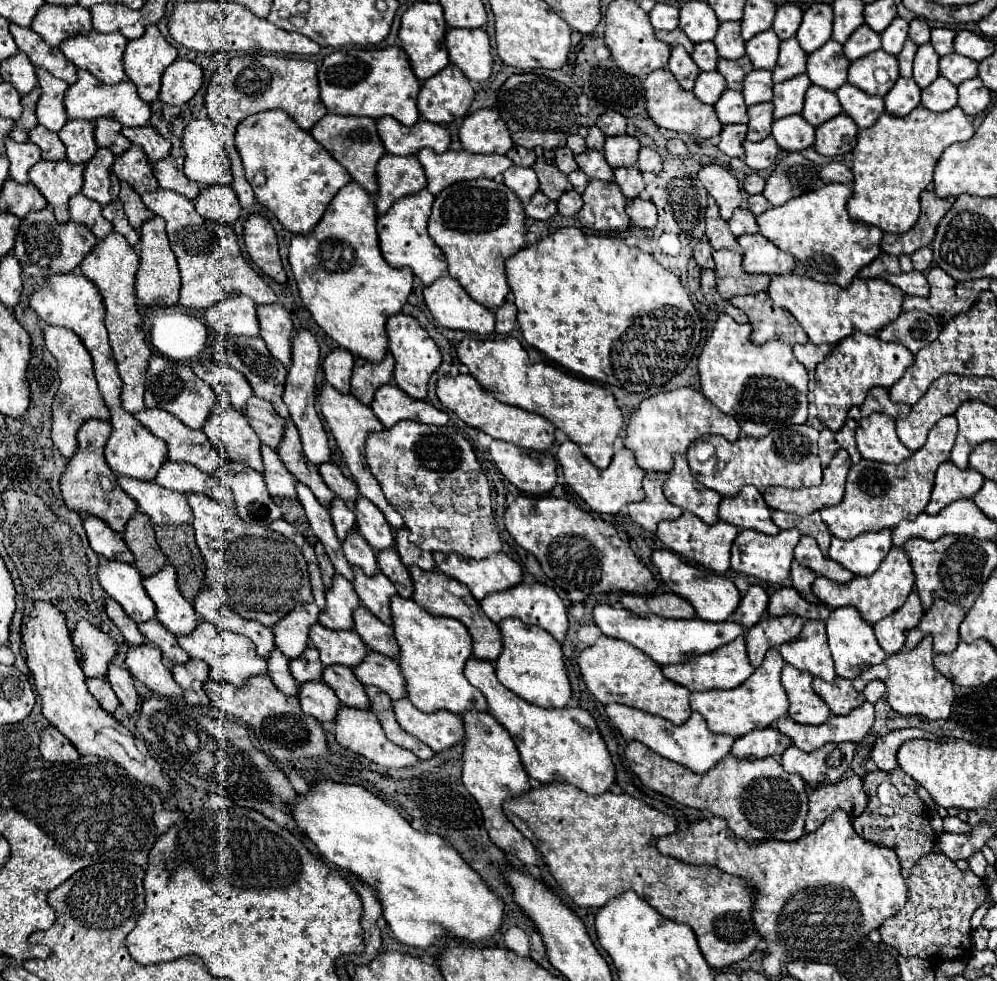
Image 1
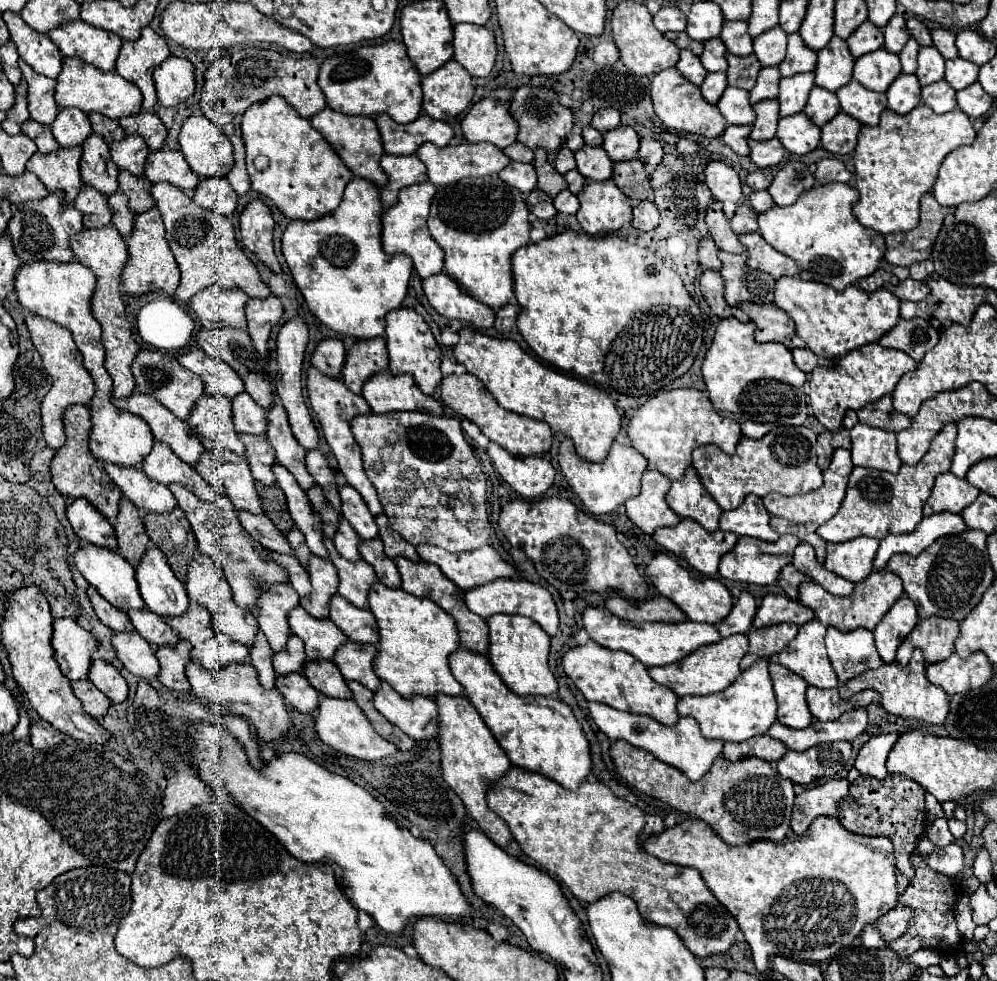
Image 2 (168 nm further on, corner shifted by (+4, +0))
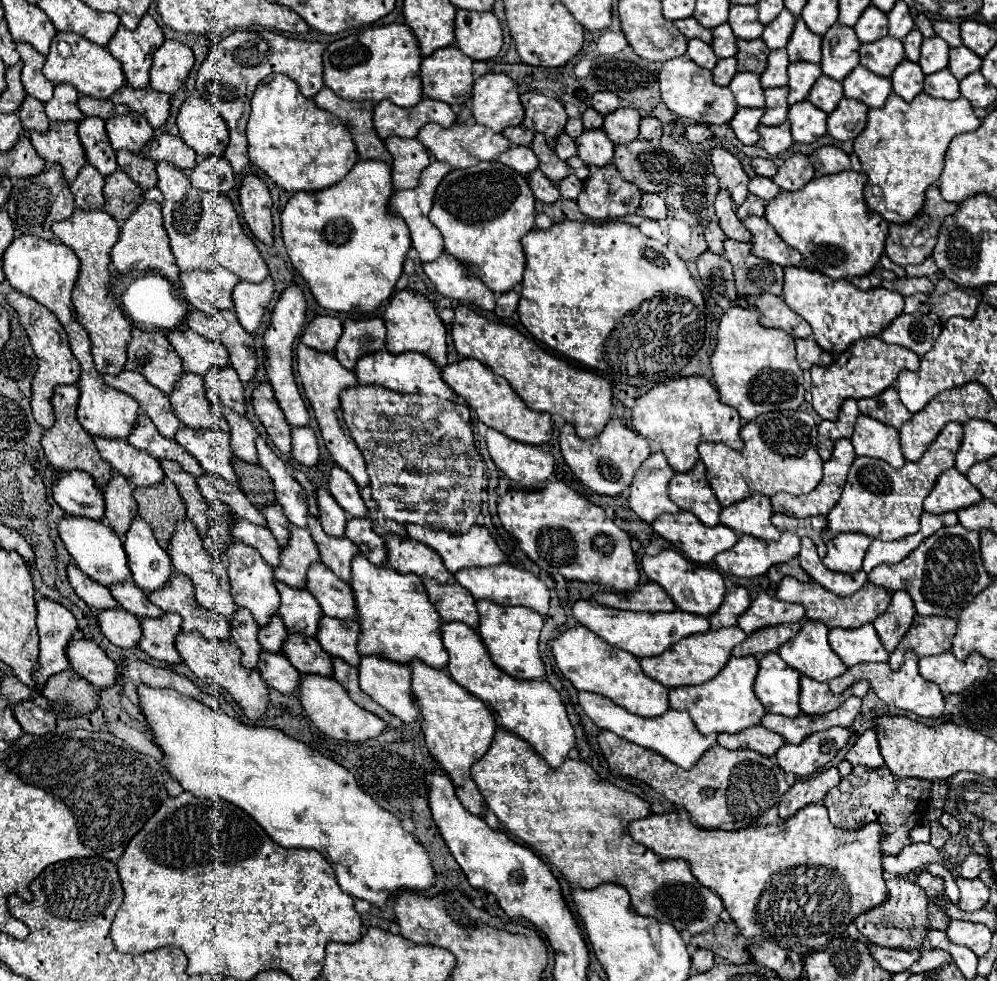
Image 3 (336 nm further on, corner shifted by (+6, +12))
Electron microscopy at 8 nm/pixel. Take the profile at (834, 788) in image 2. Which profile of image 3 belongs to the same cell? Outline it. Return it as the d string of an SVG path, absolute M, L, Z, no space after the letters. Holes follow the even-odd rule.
M831 767L827 771L817 773L817 777L799 779L791 785L791 789L783 795L783 801L779 803L779 817L789 819L799 809L807 807L809 803L821 803L827 791L835 785L839 785L841 775L837 767Z

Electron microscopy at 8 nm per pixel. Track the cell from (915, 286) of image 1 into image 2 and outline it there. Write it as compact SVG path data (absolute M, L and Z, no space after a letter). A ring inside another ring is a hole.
M905 279L897 287L885 285L893 295L897 295L901 301L923 301L929 295L929 287L925 281L913 281Z

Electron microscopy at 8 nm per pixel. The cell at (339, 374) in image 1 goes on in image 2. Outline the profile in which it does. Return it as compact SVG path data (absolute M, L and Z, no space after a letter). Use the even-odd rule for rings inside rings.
M323 339L313 355L311 355L313 367L317 367L321 373L329 377L339 377L343 363L345 363L345 345L341 339Z

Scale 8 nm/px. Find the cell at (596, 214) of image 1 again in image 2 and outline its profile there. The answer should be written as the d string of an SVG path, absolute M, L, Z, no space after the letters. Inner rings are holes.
M613 179L601 183L585 181L585 187L577 197L581 201L577 219L589 235L617 231L627 227L633 219L633 203L621 193Z

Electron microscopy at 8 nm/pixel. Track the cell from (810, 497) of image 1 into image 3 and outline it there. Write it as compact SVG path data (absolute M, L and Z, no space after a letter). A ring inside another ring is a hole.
M839 439L835 443L833 455L825 461L823 479L821 483L807 495L795 497L789 493L777 493L771 497L771 505L775 513L785 513L791 517L813 517L813 515L827 515L833 505L841 497L841 489L845 485L847 471L855 459L855 451L849 439Z

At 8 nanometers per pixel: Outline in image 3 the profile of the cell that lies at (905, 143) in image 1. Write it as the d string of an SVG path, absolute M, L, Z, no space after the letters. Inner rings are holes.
M891 93L881 109L869 109L867 125L853 141L853 151L867 175L867 187L863 189L867 207L889 223L901 225L911 221L923 207L925 189L939 181L943 157L951 139L959 133L975 131L979 125L981 121L975 117L973 107L965 97L945 101L919 93L907 103Z

